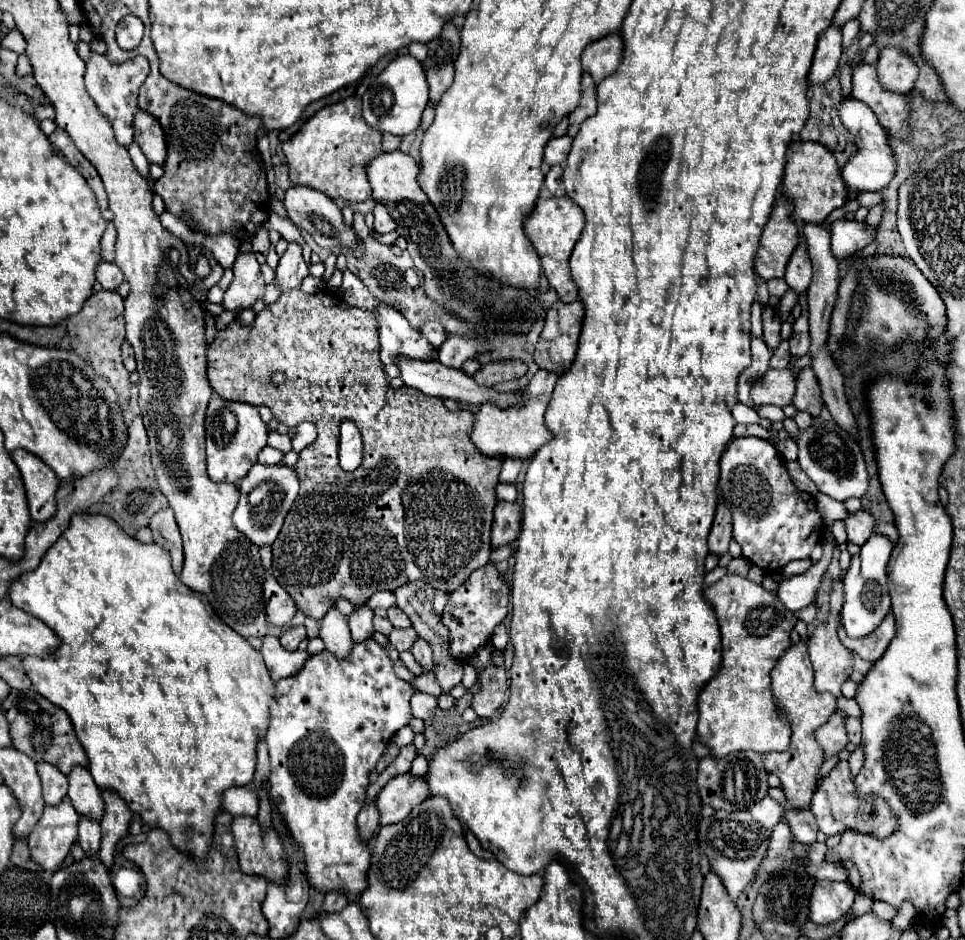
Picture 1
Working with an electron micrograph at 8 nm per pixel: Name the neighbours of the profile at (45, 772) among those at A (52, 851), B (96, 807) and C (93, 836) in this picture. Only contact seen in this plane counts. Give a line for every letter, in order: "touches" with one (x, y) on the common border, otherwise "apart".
A: touches (56, 804)
B: touches (67, 785)
C: apart

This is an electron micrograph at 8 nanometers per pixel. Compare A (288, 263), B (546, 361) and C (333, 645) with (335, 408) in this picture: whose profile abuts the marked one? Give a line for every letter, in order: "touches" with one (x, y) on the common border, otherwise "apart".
A: touches (291, 289)
B: apart
C: touches (326, 612)

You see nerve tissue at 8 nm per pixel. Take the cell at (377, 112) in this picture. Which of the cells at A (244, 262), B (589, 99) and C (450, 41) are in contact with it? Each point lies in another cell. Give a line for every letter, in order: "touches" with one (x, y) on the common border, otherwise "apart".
A: apart
B: apart
C: touches (426, 81)

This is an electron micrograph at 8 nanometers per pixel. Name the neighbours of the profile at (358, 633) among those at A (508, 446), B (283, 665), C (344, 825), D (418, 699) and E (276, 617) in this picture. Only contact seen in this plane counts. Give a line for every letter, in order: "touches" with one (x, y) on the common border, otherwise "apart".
A: apart
B: apart
C: touches (363, 639)
D: apart
E: apart

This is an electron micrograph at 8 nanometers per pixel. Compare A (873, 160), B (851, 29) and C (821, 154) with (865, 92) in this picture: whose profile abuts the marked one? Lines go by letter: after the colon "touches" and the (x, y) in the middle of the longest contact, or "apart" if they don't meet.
A: touches (871, 110)
B: apart
C: apart

